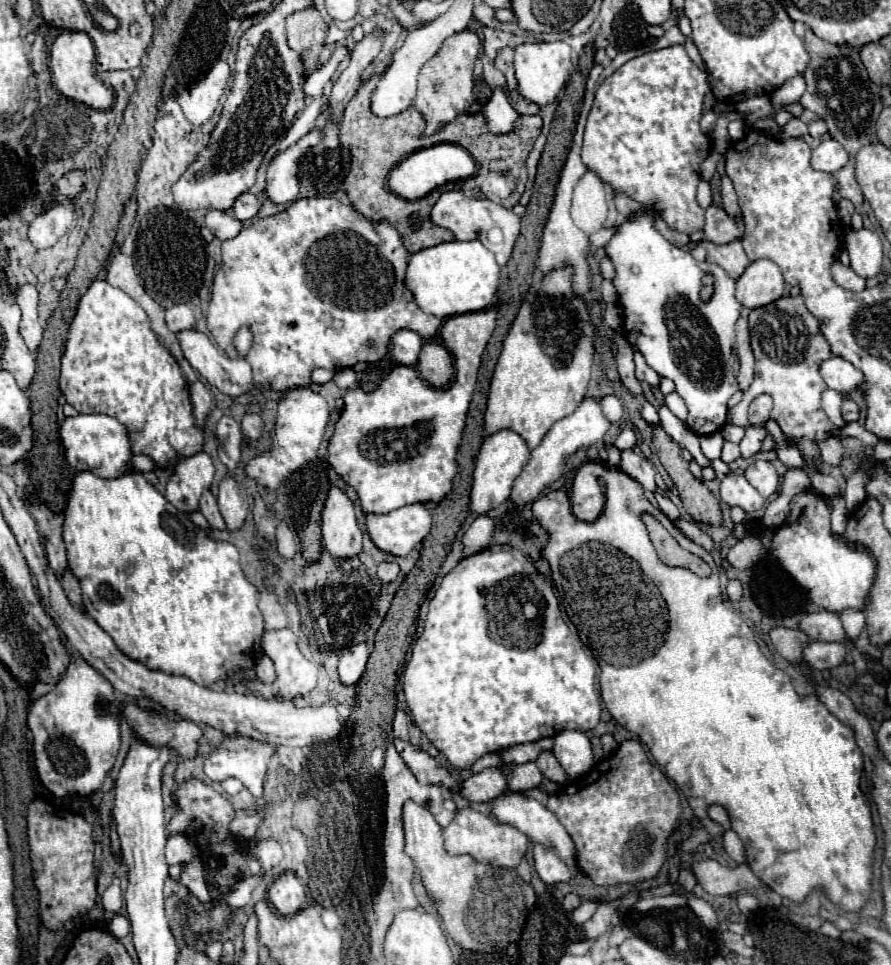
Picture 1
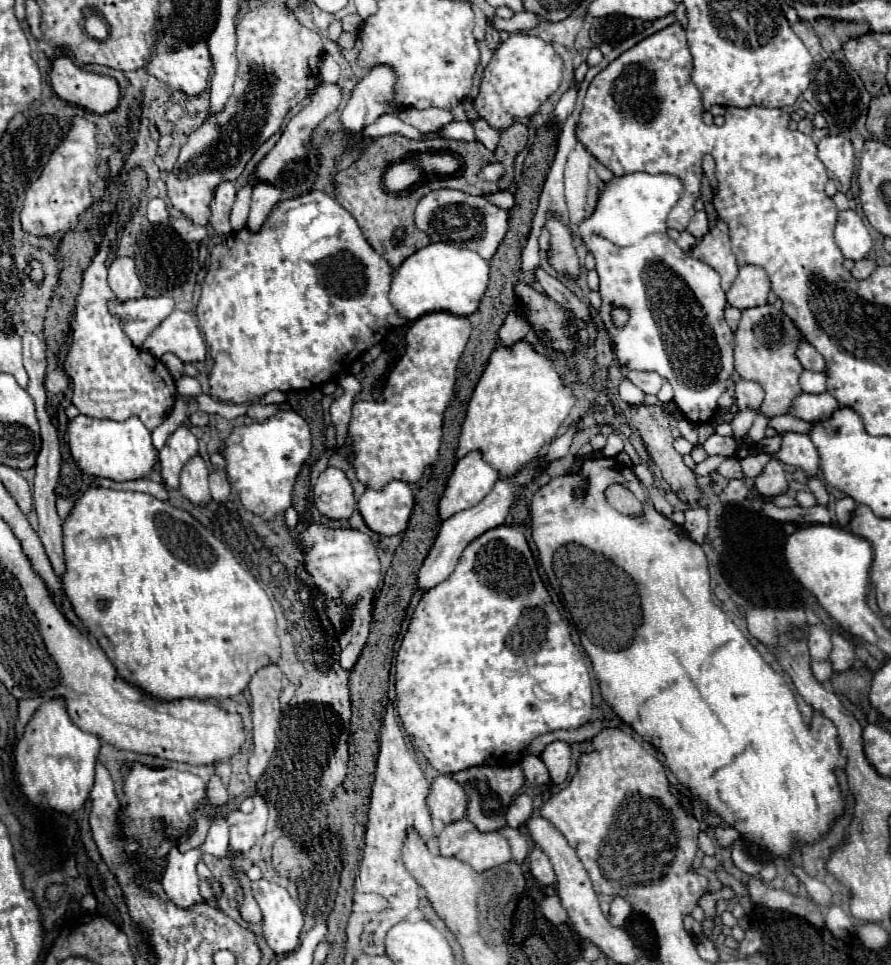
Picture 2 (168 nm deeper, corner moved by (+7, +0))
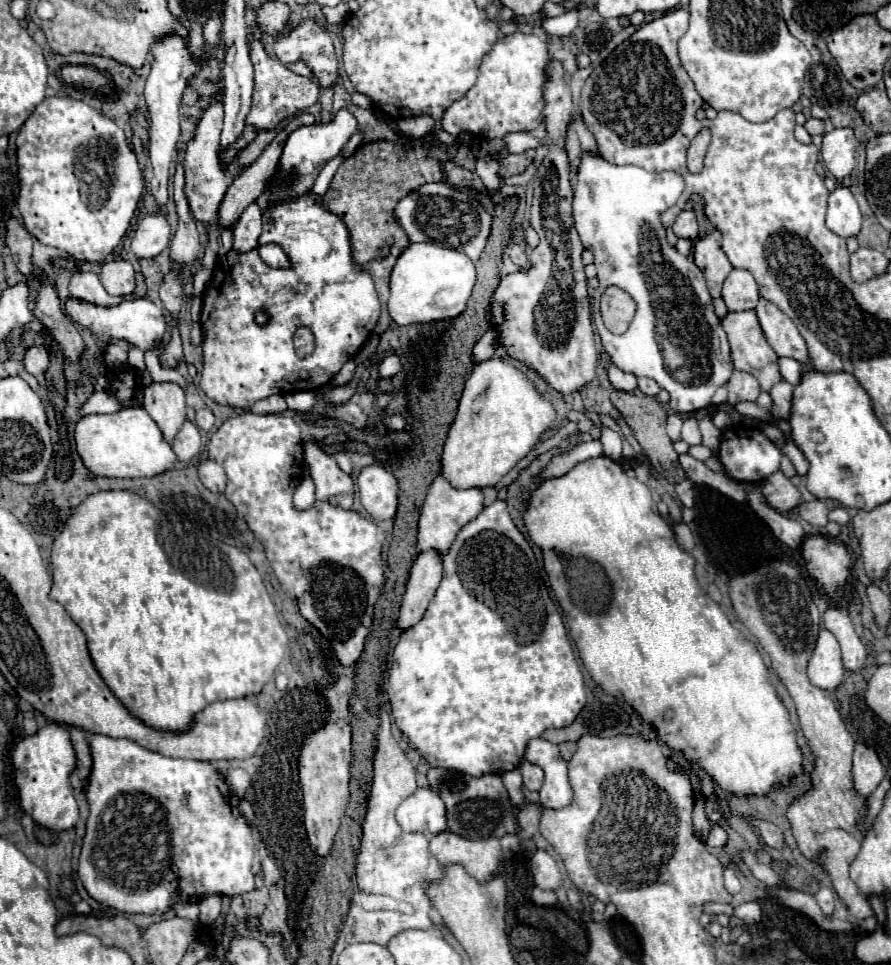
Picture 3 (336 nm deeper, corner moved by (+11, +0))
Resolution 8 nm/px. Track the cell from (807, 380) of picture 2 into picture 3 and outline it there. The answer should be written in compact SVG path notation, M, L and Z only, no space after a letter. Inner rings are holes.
M778 357L778 367L780 367L780 373L782 377L796 385L796 379L800 379L800 371L802 371L802 365L796 361L796 359L790 359L790 357Z

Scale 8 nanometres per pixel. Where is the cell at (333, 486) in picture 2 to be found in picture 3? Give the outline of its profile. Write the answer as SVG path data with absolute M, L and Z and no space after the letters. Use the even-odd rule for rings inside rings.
M314 439L304 443L304 461L316 483L316 499L350 509L354 497L354 483L332 455L328 455Z

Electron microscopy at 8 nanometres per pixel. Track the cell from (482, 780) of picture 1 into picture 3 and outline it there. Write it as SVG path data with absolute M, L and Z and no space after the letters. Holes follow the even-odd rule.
M430 787L418 789L396 809L396 821L404 831L438 835L446 831L444 801Z

